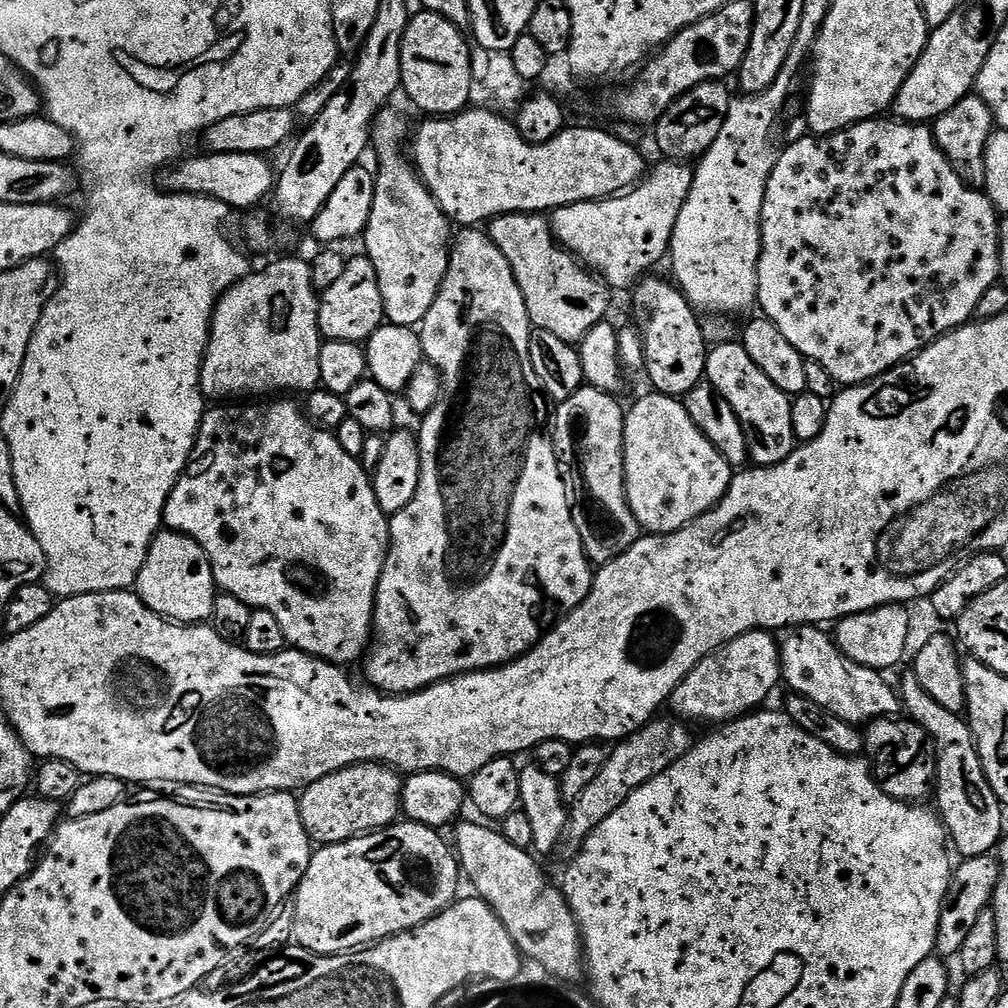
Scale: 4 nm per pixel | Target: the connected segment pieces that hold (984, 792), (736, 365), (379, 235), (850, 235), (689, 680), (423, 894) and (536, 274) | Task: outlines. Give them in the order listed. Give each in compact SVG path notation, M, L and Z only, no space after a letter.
M908 674L908 677L898 684L898 695L907 719L922 725L929 738L936 762L935 807L951 847L955 851L957 848L961 852L959 855L964 858L989 855L1005 835L1005 809L986 778L980 756L976 753L976 740L972 737L972 729L969 728L967 719L961 713L946 710L946 706L934 702L934 698L926 694L922 682L918 682L914 674Z
M743 343L720 344L717 348L715 345L708 353L706 379L714 386L718 386L722 398L726 398L726 402L730 402L730 406L746 434L748 454L753 465L767 466L782 462L792 453L793 448L797 447L798 441L794 434L794 426L790 426L792 397L786 395L782 390L778 390L778 386L774 386L774 382L770 382L770 378L766 378L766 374L762 374L762 370L758 370L758 366L754 366L754 358L750 358L750 354L746 354Z
M385 110L376 117L370 144L374 152L376 148L380 169L374 172L373 209L362 235L363 251L378 274L387 323L403 328L419 325L426 310L434 306L450 255L450 221L406 155L409 140L408 120L402 113Z
M877 118L852 124L848 128L843 128L841 132L831 132L829 136L804 134L801 140L794 141L785 152L783 149L777 155L776 165L770 174L768 185L766 186L766 198L762 202L762 218L764 220L760 223L760 261L758 262L758 270L756 271L758 274L756 295L758 297L759 311L764 311L761 313L767 319L772 320L774 326L778 326L778 330L782 330L782 334L786 334L786 342L790 342L790 346L797 348L805 360L822 362L822 366L826 366L826 370L830 370L830 374L834 374L837 385L840 386L865 384L867 380L878 378L883 372L888 372L891 368L895 368L896 365L911 361L917 352L923 350L926 345L931 344L937 336L944 336L946 333L954 331L955 328L960 328L963 324L969 323L974 317L975 307L978 306L978 302L981 301L982 296L988 290L995 287L1000 280L1001 217L998 215L998 209L987 194L974 188L967 188L962 182L962 178L958 178L958 174L954 174L954 166L950 166L946 154L936 145L936 137L933 136L931 127L928 124L905 124L904 121L895 118Z
M756 629L707 655L672 692L668 703L671 713L688 722L724 724L759 709L782 680L780 644L771 636L769 631Z
M405 819L378 832L343 840L341 844L317 847L290 904L295 943L323 956L355 952L400 932L409 932L456 903L460 880L462 884L460 861L449 841L447 844L440 836L443 835L435 828Z
M511 212L509 216L498 216L491 221L490 235L498 250L506 254L510 270L514 270L522 298L526 298L533 329L549 332L554 338L576 346L594 326L605 323L610 295L608 285L583 267L557 240L547 215Z

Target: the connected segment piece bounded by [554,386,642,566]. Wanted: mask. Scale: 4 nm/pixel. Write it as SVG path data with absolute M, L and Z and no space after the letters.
M581 386L574 395L559 401L557 410L554 412L554 440L558 445L561 457L580 455L580 472L584 475L584 484L592 496L585 498L578 504L575 513L578 534L582 537L582 546L586 550L589 560L593 565L608 564L614 558L618 558L642 535L640 524L634 518L630 510L630 502L624 485L624 417L626 415L625 405L616 401L617 397L611 392L603 392L591 386Z

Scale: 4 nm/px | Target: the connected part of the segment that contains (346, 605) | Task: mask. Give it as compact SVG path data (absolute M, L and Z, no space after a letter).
M272 398L267 402L232 402L229 408L209 407L204 413L200 429L196 435L196 445L184 473L178 478L174 490L164 507L164 524L171 531L181 532L206 550L206 558L210 558L212 573L216 579L216 587L220 592L234 594L234 598L242 598L254 608L270 610L274 618L282 626L285 641L295 651L304 652L307 656L315 656L318 660L327 660L337 666L349 666L361 659L369 647L374 635L372 615L376 605L378 582L382 578L382 566L388 553L389 513L378 506L378 498L372 489L369 473L357 457L346 454L342 446L338 446L335 435L327 428L319 428L304 414L303 407L295 404L292 398Z

